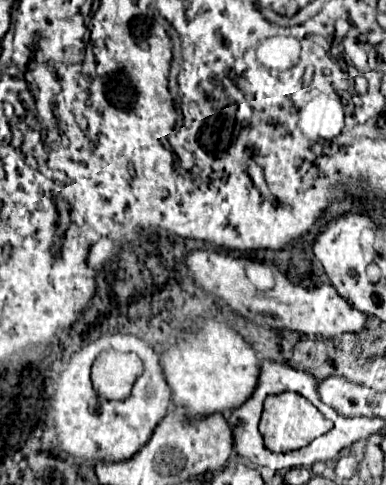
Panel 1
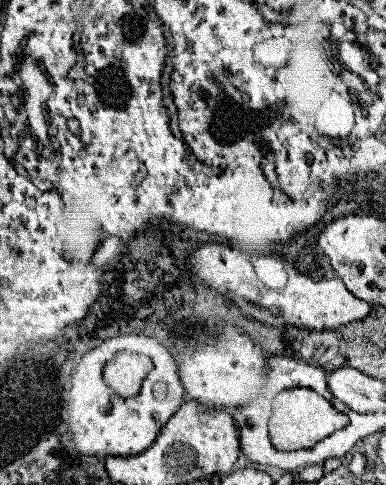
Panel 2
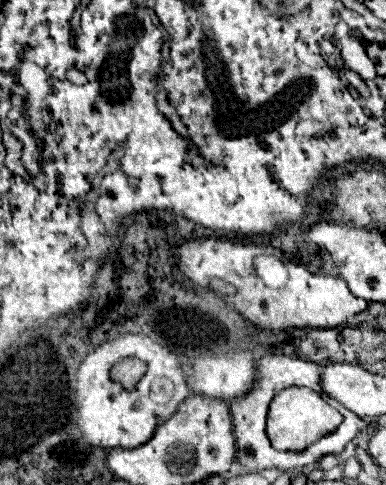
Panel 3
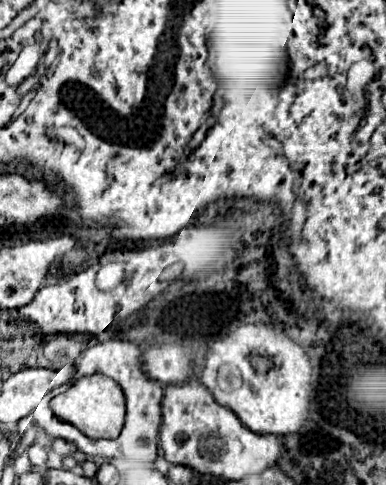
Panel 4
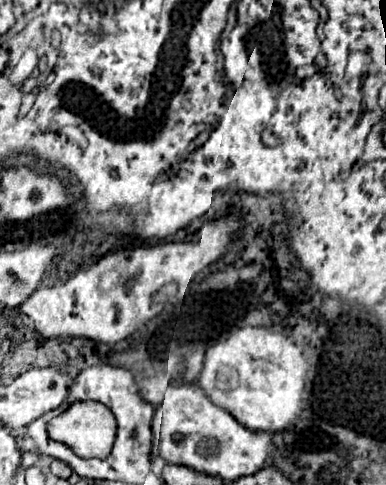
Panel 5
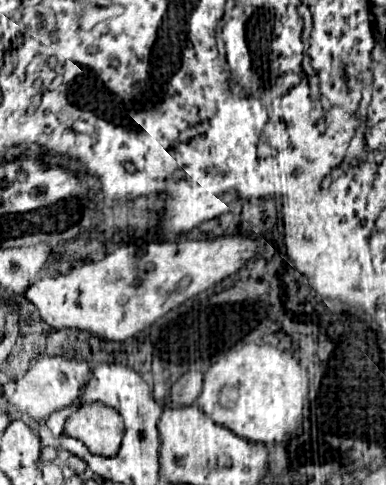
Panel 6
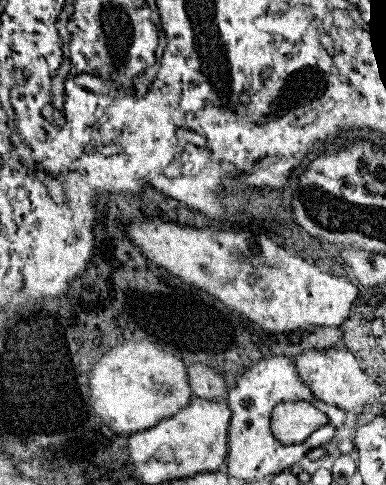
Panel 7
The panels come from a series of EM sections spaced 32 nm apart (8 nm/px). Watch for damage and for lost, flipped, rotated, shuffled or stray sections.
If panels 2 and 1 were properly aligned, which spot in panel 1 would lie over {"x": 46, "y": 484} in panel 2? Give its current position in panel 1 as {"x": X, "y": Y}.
{"x": 37, "y": 481}

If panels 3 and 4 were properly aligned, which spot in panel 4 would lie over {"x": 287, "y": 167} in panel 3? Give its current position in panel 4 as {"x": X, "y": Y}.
{"x": 92, "y": 179}

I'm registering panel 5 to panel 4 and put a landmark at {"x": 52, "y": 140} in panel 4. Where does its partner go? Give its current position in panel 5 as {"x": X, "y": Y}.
{"x": 56, "y": 140}

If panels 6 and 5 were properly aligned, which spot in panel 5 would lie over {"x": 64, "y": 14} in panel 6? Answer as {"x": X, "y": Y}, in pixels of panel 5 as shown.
{"x": 69, "y": 29}

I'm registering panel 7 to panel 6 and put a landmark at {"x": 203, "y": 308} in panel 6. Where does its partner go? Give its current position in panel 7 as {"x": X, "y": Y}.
{"x": 188, "y": 301}

